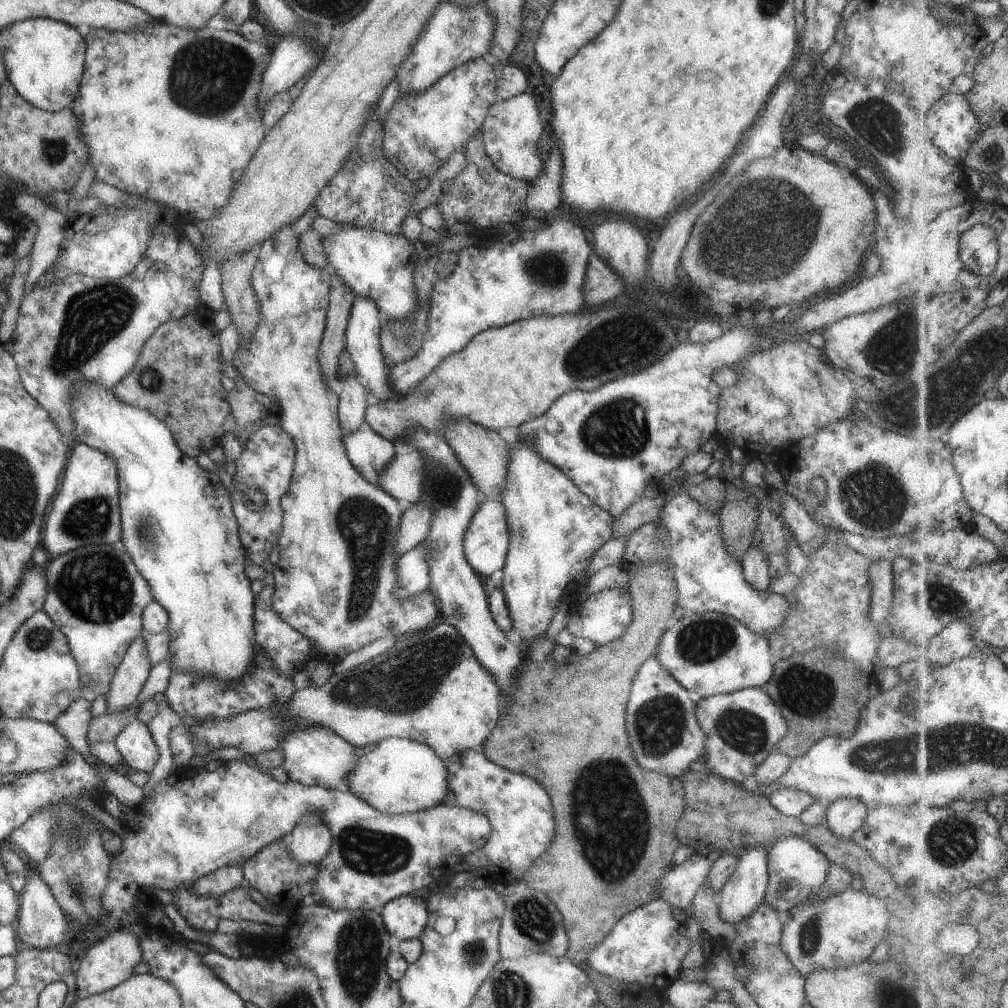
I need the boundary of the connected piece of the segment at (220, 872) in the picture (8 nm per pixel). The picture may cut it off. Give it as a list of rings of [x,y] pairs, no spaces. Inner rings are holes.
[[[222,866],[193,882],[192,889],[199,897],[218,897],[243,884],[242,870],[238,866]]]

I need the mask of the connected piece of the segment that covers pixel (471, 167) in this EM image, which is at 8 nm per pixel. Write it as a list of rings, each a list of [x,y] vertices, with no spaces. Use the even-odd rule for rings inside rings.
[[[480,130],[467,139],[463,154],[465,167],[453,178],[440,184],[440,195],[434,203],[442,214],[442,226],[437,229],[438,235],[465,233],[470,237],[476,232],[491,233],[493,224],[498,222],[521,224],[527,214],[527,182],[503,174],[492,165],[491,159],[484,153]]]

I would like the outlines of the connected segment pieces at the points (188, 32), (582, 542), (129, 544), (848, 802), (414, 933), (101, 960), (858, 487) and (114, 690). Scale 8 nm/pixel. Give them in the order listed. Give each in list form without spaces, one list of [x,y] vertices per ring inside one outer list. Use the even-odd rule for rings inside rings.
[[[153,22],[139,31],[110,31],[107,29],[88,29],[84,37],[84,69],[80,76],[79,88],[71,106],[78,120],[78,136],[86,145],[88,164],[93,168],[95,181],[99,181],[129,195],[143,197],[165,205],[176,211],[182,219],[200,222],[210,219],[228,201],[234,182],[258,149],[266,135],[265,127],[258,114],[258,102],[253,98],[260,91],[260,78],[269,62],[272,39],[251,42],[245,40],[237,31],[214,29],[201,25],[196,29],[182,29],[171,25]]]
[[[519,438],[510,446],[506,481],[500,496],[508,528],[508,551],[503,568],[500,570],[502,583],[499,587],[506,600],[505,606],[511,619],[510,634],[523,648],[537,637],[544,635],[555,607],[561,602],[561,597],[581,580],[593,553],[610,539],[614,518],[580,493],[559,469],[543,460]]]
[[[79,381],[70,388],[70,415],[72,418],[72,436],[75,434],[77,440],[75,442],[83,443],[91,448],[100,450],[106,454],[106,457],[111,458],[115,463],[118,496],[117,505],[120,514],[121,548],[130,556],[131,562],[135,565],[137,572],[149,587],[152,600],[155,601],[167,613],[167,624],[164,628],[169,637],[168,654],[170,658],[170,670],[181,671],[200,675],[202,683],[206,683],[211,679],[220,683],[235,683],[248,672],[248,667],[254,664],[254,656],[257,654],[258,647],[254,642],[253,630],[253,594],[249,588],[250,580],[243,573],[245,566],[245,549],[239,542],[238,526],[232,511],[232,504],[229,498],[229,491],[219,482],[216,470],[209,471],[199,467],[195,462],[195,457],[184,455],[173,440],[171,431],[158,418],[152,416],[145,409],[141,410],[134,406],[121,402],[113,393],[112,390],[104,389],[95,383],[87,381]]]
[[[838,798],[826,803],[824,814],[827,830],[839,840],[849,839],[861,826],[866,812],[866,806],[854,798]]]
[[[413,893],[399,895],[387,901],[379,914],[389,935],[391,951],[400,940],[418,937],[428,917],[426,902]]]
[[[117,929],[107,933],[105,937],[98,939],[91,948],[88,948],[74,974],[76,986],[74,993],[77,1000],[99,994],[129,978],[134,973],[133,968],[141,961],[142,950],[139,942],[138,935]]]
[[[845,418],[845,420],[837,421],[836,423],[827,423],[815,434],[803,437],[797,442],[789,443],[785,447],[785,450],[779,453],[776,468],[782,475],[784,492],[791,495],[804,508],[804,511],[812,521],[815,521],[823,527],[830,527],[837,532],[847,531],[853,534],[863,535],[864,537],[887,538],[890,536],[907,536],[907,534],[915,531],[928,532],[937,529],[952,531],[967,526],[969,522],[973,521],[975,515],[975,512],[973,512],[972,508],[968,505],[962,478],[954,463],[954,452],[947,439],[935,439],[933,437],[929,439],[914,439],[913,437],[880,430],[871,424],[865,424],[865,422],[859,422],[859,424],[857,424],[855,420]],[[815,477],[819,477],[825,483],[825,494],[820,501],[818,501],[808,489],[809,481]]]
[[[142,630],[140,635],[128,644],[121,662],[113,670],[114,673],[110,678],[107,692],[104,694],[107,712],[123,712],[136,701],[150,668],[144,645],[147,636],[149,636],[148,632]]]

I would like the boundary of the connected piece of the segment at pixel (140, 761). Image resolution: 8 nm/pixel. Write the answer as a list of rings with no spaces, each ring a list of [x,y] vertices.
[[[133,719],[112,740],[129,771],[149,773],[158,759],[158,750],[145,723]]]

